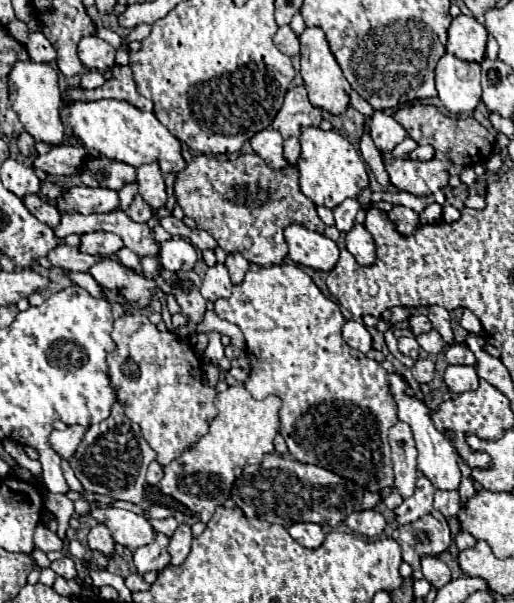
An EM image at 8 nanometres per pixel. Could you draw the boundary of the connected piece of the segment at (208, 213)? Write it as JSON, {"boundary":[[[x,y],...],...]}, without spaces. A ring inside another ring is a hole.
{"boundary":[[[254,153],[238,155],[234,161],[198,155],[176,175],[174,197],[184,215],[194,219],[198,229],[214,235],[226,253],[240,251],[250,263],[268,267],[280,265],[288,255],[282,235],[288,225],[302,225],[316,233],[324,233],[326,229],[316,215],[316,205],[300,191],[298,177],[296,167],[274,171]]]}

